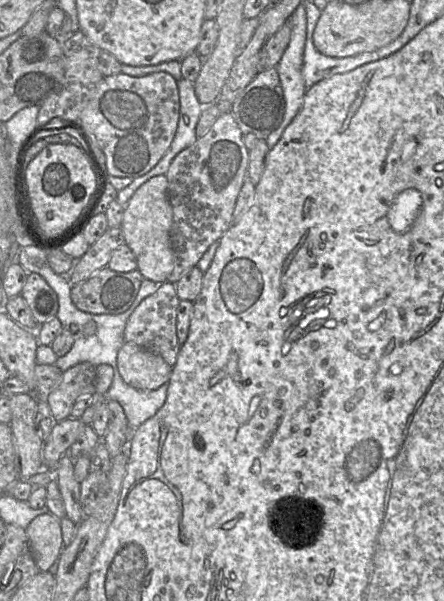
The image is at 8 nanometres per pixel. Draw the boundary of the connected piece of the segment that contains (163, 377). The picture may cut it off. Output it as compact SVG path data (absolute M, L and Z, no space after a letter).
M127 341L118 352L117 366L124 382L139 390L156 390L168 384L172 372L163 357Z

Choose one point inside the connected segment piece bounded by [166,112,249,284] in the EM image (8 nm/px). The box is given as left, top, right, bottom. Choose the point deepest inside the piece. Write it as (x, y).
(204, 180)

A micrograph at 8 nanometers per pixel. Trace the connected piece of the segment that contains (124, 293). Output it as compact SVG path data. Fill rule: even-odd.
M106 266L87 280L72 285L71 299L84 312L120 314L134 302L143 279L138 269L117 272Z

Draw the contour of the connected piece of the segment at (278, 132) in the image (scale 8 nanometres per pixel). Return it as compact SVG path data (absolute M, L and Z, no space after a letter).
M301 3L289 18L291 35L276 69L285 99L284 118L279 127L265 138L269 151L278 143L286 127L301 110L307 88L302 68L306 43L306 10Z

